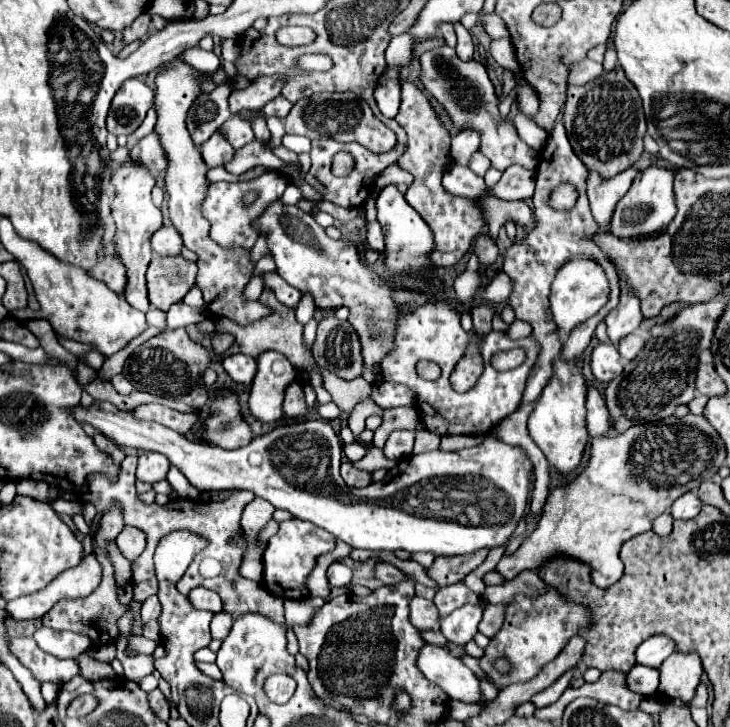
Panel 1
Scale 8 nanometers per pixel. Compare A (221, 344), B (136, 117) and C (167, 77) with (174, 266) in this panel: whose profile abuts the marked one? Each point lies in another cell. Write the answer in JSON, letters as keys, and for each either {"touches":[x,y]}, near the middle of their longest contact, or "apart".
{"A":"apart","B":"apart","C":{"touches":[196,272]}}

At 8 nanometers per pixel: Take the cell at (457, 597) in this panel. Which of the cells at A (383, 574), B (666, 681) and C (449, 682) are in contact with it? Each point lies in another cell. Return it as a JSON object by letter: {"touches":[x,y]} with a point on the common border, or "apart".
{"A":"apart","B":"apart","C":"apart"}

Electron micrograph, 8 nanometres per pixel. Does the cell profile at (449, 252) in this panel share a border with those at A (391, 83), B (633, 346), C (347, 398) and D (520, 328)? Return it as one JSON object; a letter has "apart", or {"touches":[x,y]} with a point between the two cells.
{"A":{"touches":[400,99]},"B":"apart","C":"apart","D":"apart"}

